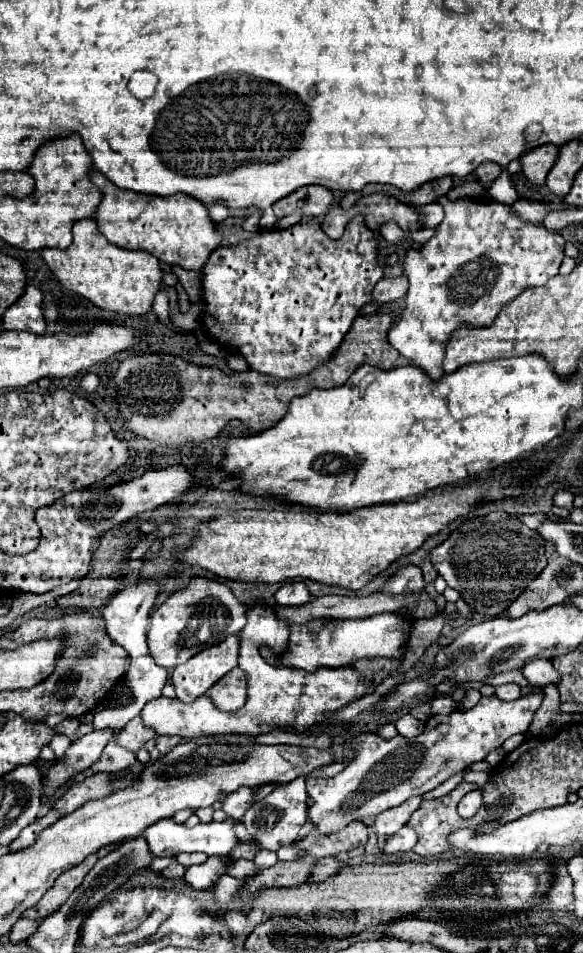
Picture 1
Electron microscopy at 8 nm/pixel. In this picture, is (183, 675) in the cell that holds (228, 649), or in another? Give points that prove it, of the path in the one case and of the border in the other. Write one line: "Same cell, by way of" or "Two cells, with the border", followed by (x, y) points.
Same cell, by way of (205, 662)

